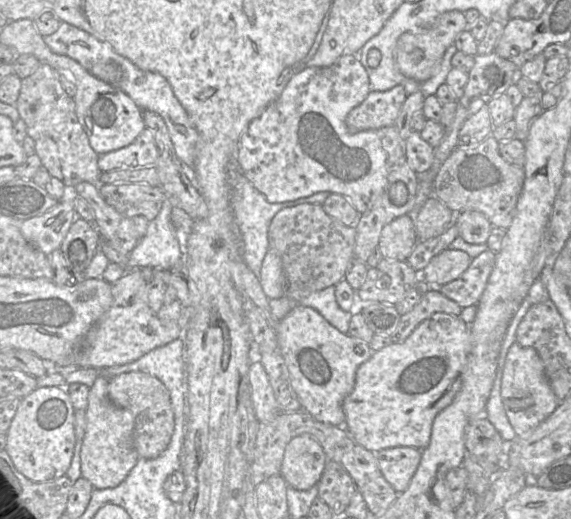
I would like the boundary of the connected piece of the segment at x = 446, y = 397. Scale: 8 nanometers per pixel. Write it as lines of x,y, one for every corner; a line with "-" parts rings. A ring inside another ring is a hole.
444,312
432,314
403,342
393,342
381,350
374,351
358,368
354,388
342,404
345,413
343,427
357,444
373,452
399,446
423,450
430,442
435,417
451,404
461,387
461,377
471,346
469,324
460,316

